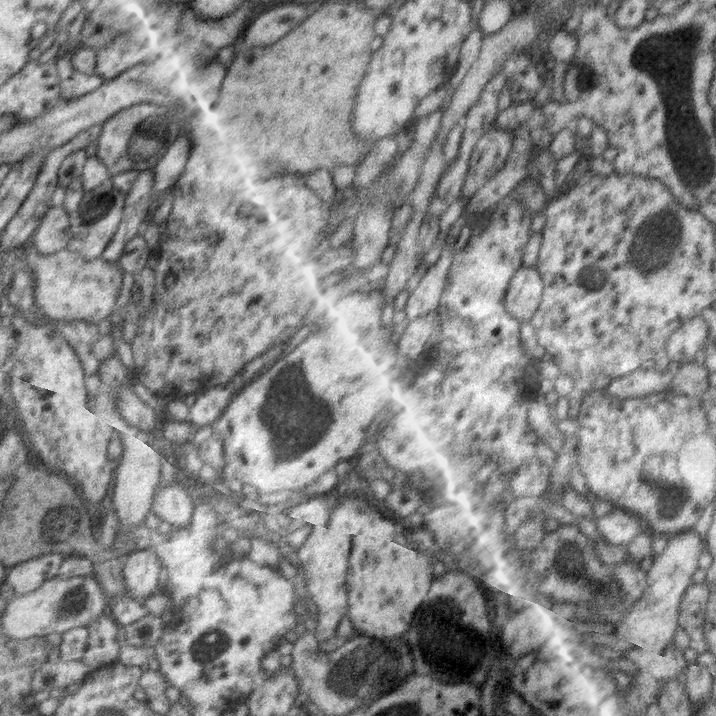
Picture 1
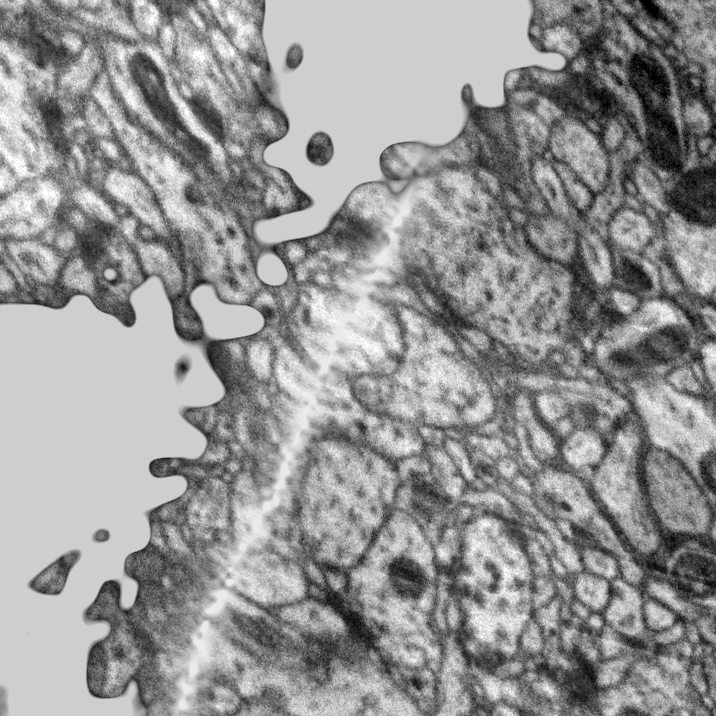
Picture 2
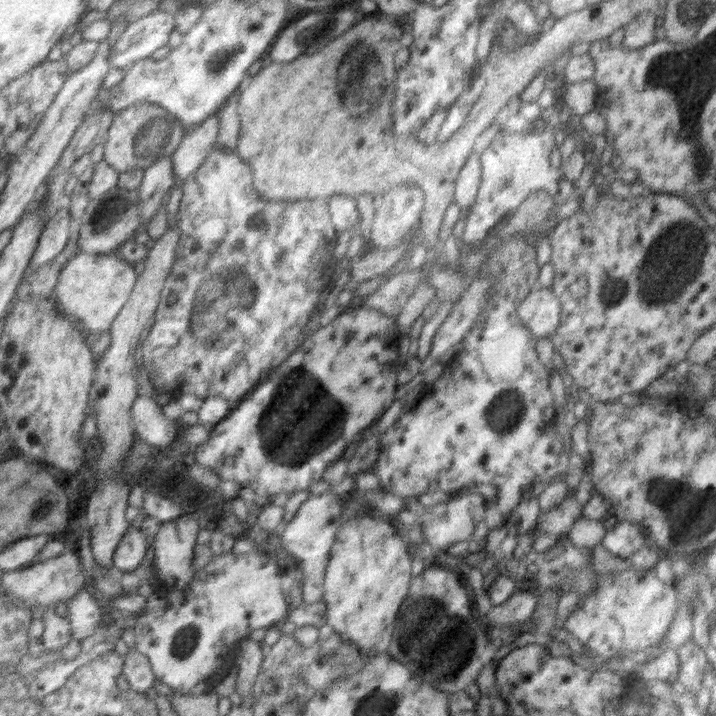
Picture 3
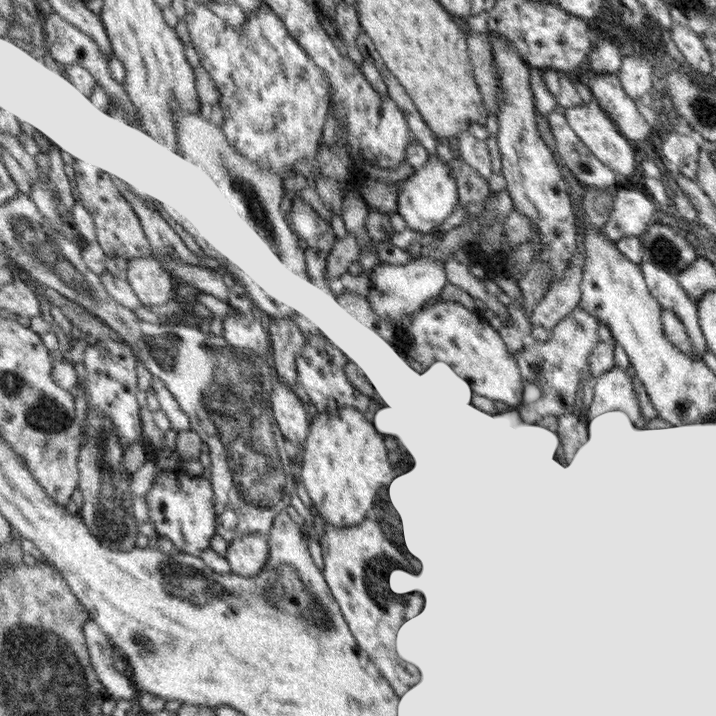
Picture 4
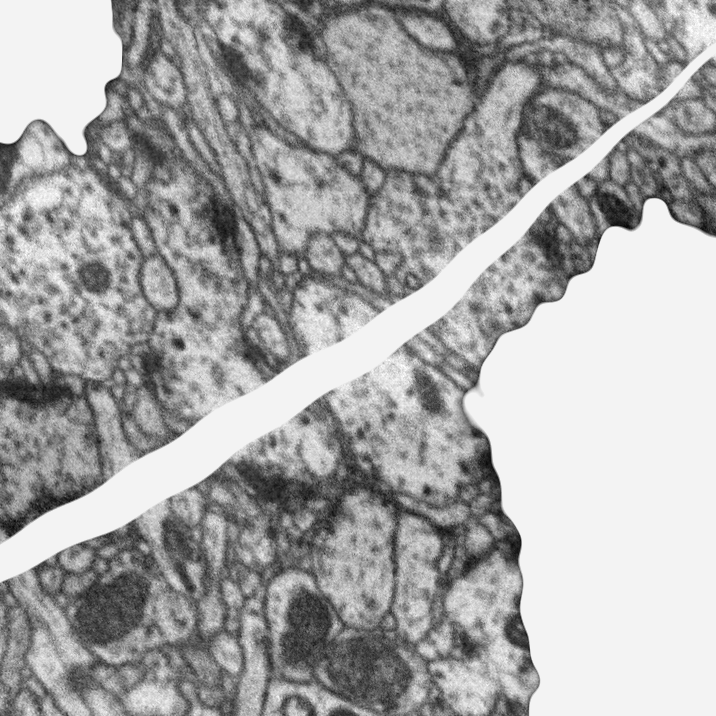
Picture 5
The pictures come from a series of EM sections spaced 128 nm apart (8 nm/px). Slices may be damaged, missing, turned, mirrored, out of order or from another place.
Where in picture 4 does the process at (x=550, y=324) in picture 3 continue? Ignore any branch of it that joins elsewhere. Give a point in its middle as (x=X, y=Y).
(x=152, y=284)

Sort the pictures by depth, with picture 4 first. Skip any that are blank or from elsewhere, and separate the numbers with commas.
4, 2, 5, 1, 3

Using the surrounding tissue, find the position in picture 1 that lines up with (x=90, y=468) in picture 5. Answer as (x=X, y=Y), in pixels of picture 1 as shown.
(x=593, y=473)

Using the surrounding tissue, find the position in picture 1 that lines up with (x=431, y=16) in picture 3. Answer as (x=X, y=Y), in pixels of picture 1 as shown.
(x=413, y=2)

